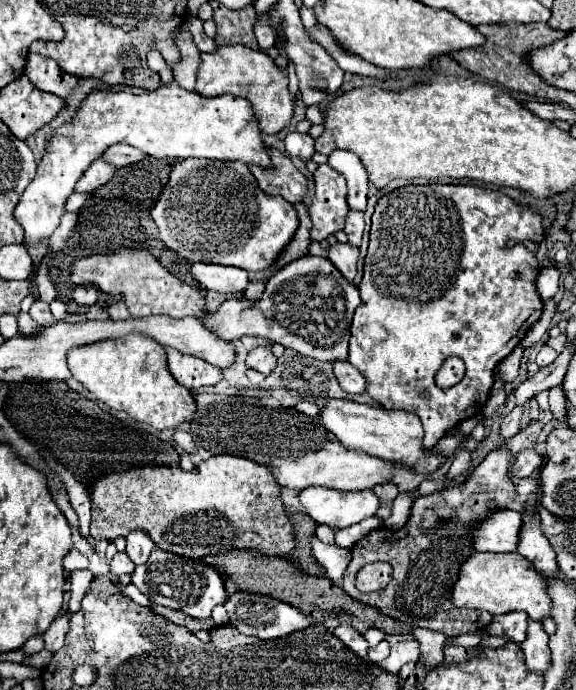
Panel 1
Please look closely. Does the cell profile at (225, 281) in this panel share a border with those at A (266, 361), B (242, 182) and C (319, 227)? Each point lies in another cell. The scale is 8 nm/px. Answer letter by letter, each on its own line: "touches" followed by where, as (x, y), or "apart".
A: apart
B: touches (223, 264)
C: apart

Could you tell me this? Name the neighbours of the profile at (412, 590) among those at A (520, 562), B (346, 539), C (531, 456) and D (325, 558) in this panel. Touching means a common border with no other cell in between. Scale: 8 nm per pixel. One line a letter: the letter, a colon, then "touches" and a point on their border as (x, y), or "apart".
A: touches (452, 590)
B: touches (366, 535)
C: touches (510, 466)
D: touches (346, 566)

